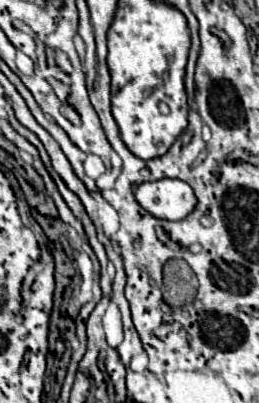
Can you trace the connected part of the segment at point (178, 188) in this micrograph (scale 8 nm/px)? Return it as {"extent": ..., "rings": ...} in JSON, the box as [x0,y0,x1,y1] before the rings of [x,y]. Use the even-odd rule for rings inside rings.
{"extent":[135,178,196,220],"rings":[[[172,178],[140,184],[135,198],[146,212],[162,220],[182,220],[196,206],[194,190],[186,182]]]}

